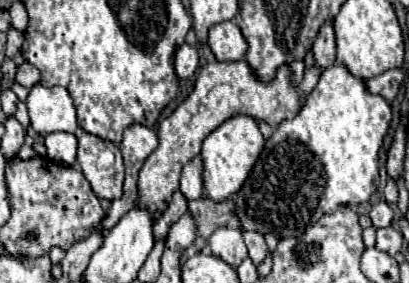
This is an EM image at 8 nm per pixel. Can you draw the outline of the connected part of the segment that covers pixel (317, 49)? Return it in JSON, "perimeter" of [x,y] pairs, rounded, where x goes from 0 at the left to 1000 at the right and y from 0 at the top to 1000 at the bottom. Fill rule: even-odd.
{"perimeter":[[[797,71],[797,85],[787,85],[787,113],[778,113],[763,177],[768,177],[768,212],[778,233],[802,240],[822,219],[822,141],[817,141],[812,71]]]}

